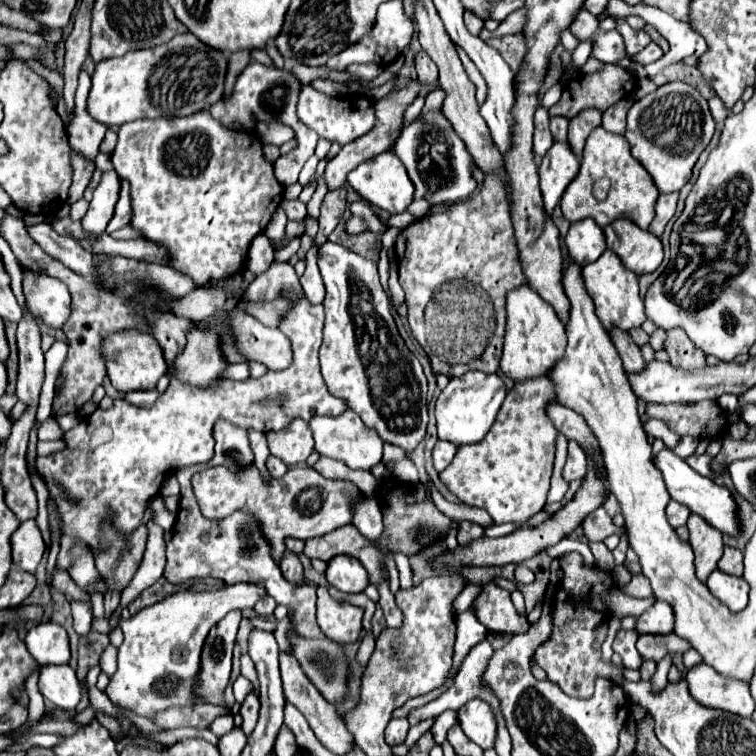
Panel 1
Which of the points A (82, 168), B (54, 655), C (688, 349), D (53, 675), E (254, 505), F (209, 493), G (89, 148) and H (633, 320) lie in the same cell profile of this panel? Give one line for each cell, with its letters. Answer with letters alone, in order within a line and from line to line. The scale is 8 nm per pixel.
A
B
C
D
E F
G
H

